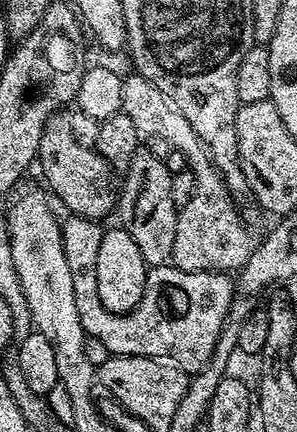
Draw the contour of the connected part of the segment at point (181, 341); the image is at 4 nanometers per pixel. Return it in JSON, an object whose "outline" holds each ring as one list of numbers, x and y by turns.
{"outline":[[73,214,65,218,67,220,61,221,64,258,68,258,68,270,72,270,72,294,76,298,80,326,86,331,87,337,100,341,110,351,111,356,152,356,155,360,174,364,187,374,201,372,208,358,212,358,212,350,216,350,216,338,220,338,220,330,234,297,235,281,224,272,185,272,175,268,173,263,161,264,159,268,150,268,147,271,144,294,138,305,132,311,117,316,114,312,104,310,104,302,100,302,96,282,96,261,103,225,99,221,84,220]]}

